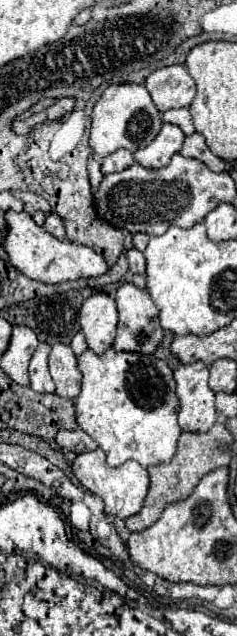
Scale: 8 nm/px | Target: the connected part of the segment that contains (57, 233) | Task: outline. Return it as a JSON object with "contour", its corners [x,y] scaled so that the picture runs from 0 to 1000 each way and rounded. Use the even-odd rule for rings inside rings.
{"contour":[[[228,332],[194,341],[186,360],[194,360],[203,366],[219,366],[228,373],[245,373],[245,376],[270,376],[270,373],[278,373],[278,369],[270,369],[270,351],[262,351],[253,338],[245,338],[245,335],[228,335]]]}

